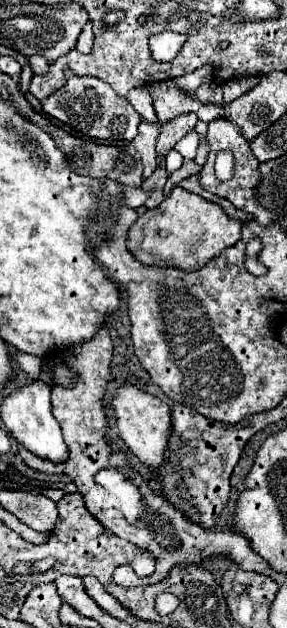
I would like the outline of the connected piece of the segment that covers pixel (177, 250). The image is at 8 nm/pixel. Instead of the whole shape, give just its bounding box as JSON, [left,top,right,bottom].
[127,186,241,270]

